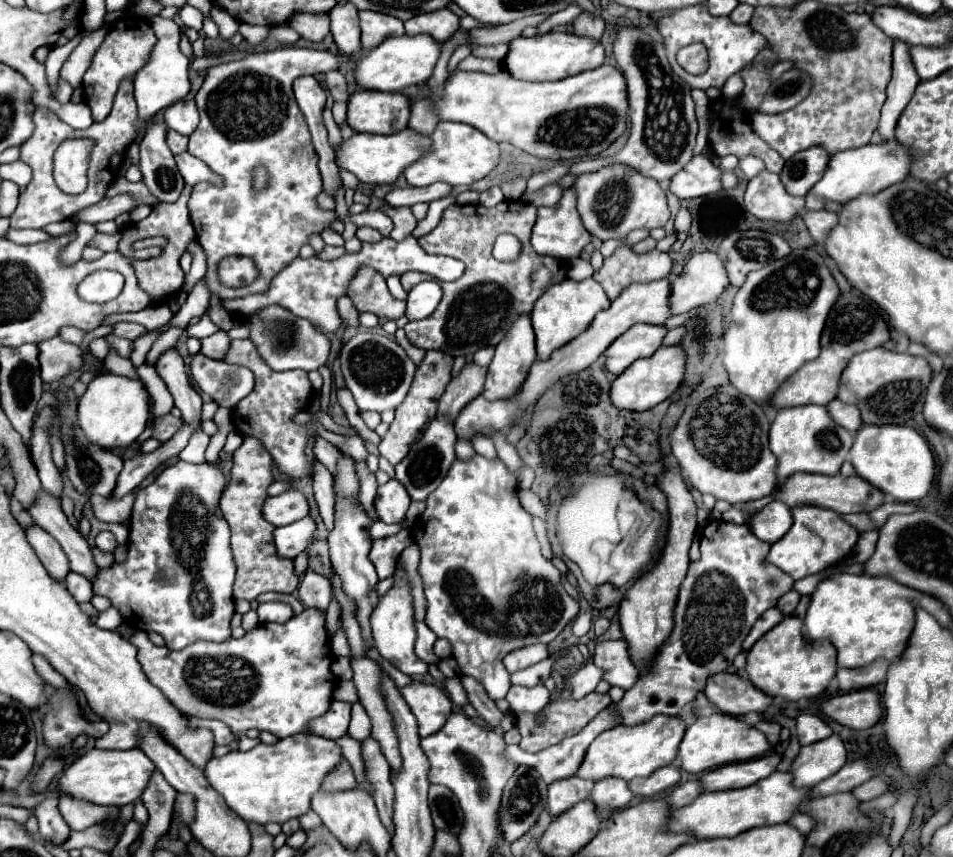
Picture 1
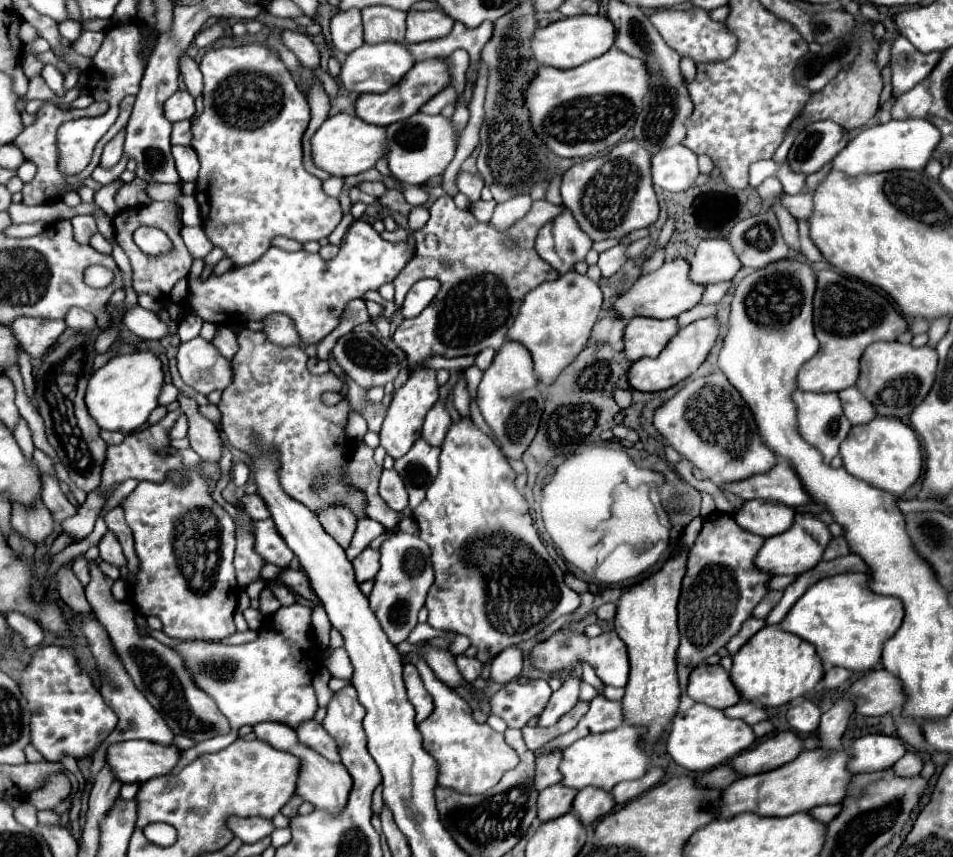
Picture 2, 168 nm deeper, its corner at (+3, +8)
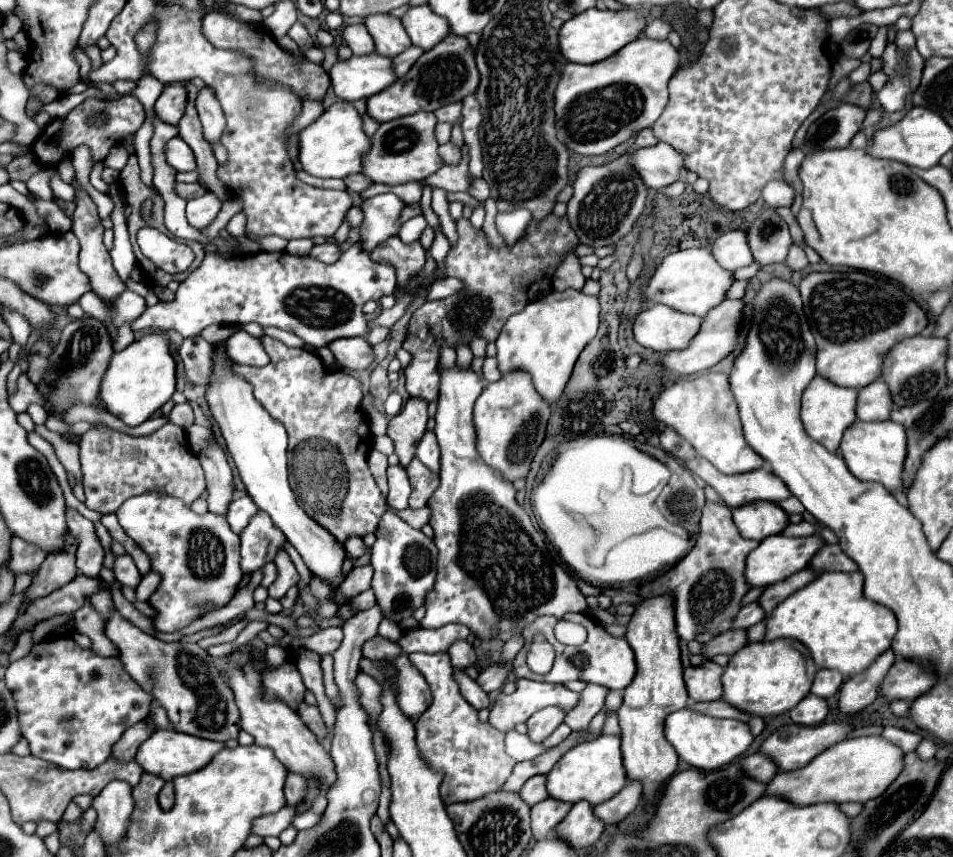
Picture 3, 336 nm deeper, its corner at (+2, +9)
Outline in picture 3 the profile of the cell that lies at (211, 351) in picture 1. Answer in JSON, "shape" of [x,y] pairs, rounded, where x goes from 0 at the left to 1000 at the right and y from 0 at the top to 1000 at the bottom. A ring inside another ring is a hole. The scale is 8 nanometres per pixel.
{"shape":[[[247,386],[238,396],[238,414],[247,424],[268,426],[268,428],[276,428],[282,421],[282,417],[280,417],[274,398],[270,393],[263,393],[257,386]]]}

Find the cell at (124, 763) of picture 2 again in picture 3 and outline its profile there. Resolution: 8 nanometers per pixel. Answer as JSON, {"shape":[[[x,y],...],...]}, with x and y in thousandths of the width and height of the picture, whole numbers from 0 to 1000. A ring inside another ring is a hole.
{"shape":[[[165,851],[152,867],[146,869],[146,874],[142,879],[142,888],[146,890],[146,895],[152,902],[158,902],[158,904],[165,904],[165,907],[171,907],[171,909],[177,911],[177,909],[182,909],[186,904],[192,904],[192,902],[200,902],[205,897],[211,897],[234,872],[236,872],[234,867],[213,865],[209,860],[196,860],[194,855],[184,855],[182,851],[177,851],[177,853]]]}

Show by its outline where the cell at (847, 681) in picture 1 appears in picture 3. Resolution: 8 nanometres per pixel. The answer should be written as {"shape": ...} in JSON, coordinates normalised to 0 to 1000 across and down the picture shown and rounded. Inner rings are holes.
{"shape":[[[859,781],[855,788],[855,797],[851,802],[851,809],[859,811],[859,813],[872,813],[880,806],[882,799],[885,799],[885,788],[880,783]]]}

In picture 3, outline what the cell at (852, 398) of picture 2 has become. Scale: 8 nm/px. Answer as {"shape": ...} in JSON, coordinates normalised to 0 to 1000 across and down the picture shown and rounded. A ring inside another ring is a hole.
{"shape":[[[916,445],[914,449],[901,454],[899,461],[899,489],[901,491],[929,491],[935,480],[935,461],[927,445]]]}

